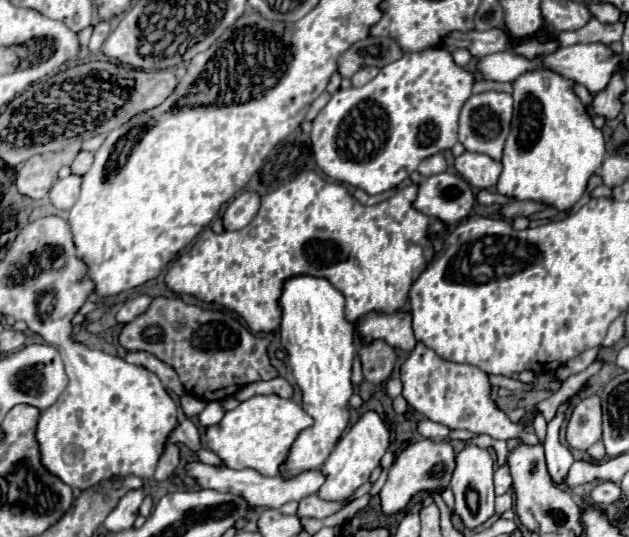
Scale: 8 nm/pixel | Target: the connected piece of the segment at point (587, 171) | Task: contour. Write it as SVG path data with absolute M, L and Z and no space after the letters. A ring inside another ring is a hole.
M548 68L528 70L512 82L514 98L514 118L512 130L508 134L504 156L502 156L502 174L498 180L498 192L504 196L514 196L516 200L542 200L558 210L572 208L580 196L586 192L588 178L602 166L606 148L602 130L592 124L592 118L584 102L574 92L576 82L564 78Z

